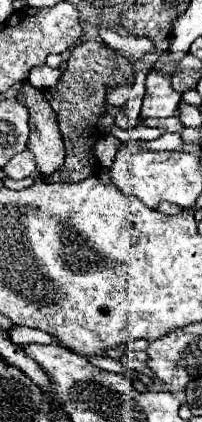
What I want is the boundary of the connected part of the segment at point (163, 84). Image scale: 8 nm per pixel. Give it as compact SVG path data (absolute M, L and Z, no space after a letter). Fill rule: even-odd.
M168 63L162 71L150 69L146 77L146 95L142 103L142 113L140 121L144 119L164 119L176 115L178 103L180 103L180 93L170 87L170 73L176 69L174 63Z

